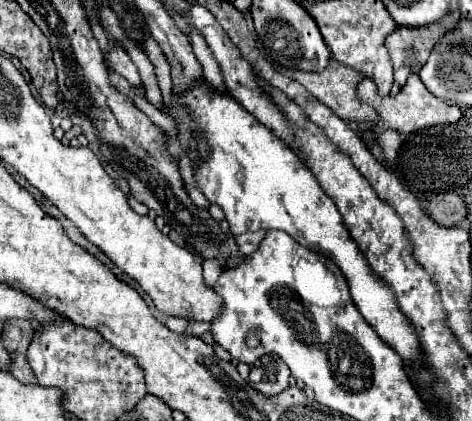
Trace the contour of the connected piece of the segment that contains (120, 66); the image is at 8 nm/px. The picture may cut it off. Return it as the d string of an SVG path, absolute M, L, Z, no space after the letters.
M111 42L111 52L109 52L109 64L115 68L117 74L121 74L131 86L135 88L141 88L143 82L139 78L139 72L137 72L137 66L131 62L129 54L123 50L123 46L119 42Z

